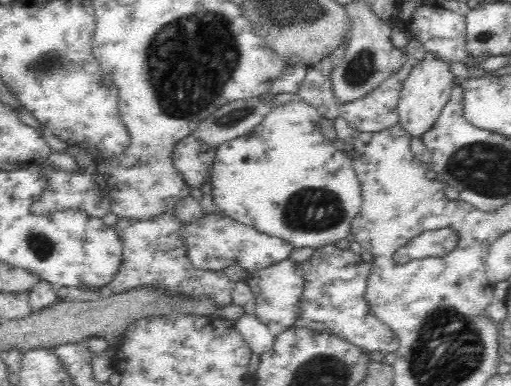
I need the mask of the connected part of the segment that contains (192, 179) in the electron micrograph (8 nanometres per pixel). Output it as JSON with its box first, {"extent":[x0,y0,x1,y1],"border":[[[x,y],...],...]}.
{"extent":[171,134,215,188],"border":[[[192,134],[180,138],[171,150],[173,169],[186,184],[199,188],[208,176],[208,170],[212,170],[214,157],[215,149],[203,146]]]}

